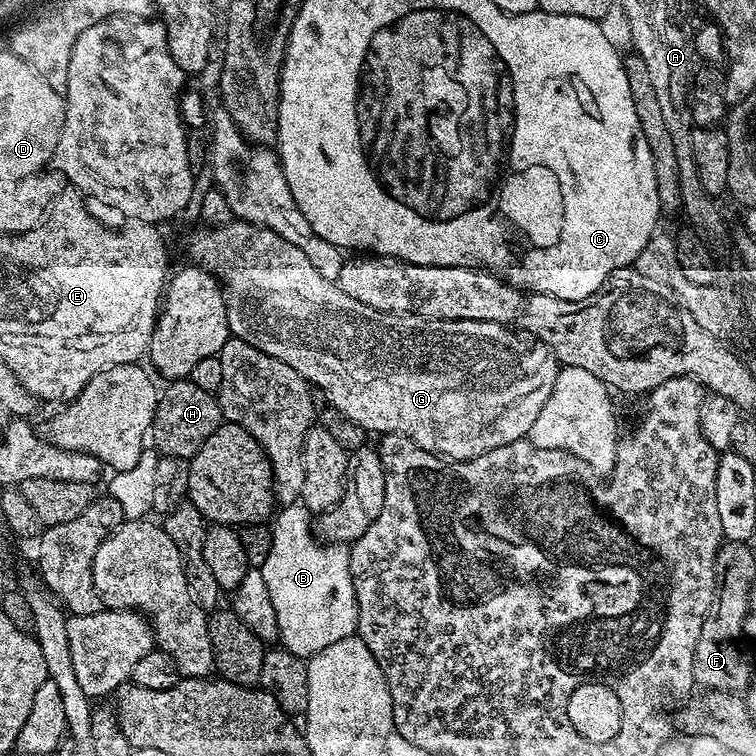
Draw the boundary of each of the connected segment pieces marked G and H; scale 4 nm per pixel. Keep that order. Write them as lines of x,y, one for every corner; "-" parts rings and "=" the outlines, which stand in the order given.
235,218
217,228
200,226
200,229
188,240
188,256
192,259
189,261
193,265
210,273
224,289
228,330
235,339
250,342
250,346
278,358
278,362
286,362
286,366
294,366
294,370
298,370
298,374
302,374
302,378
306,378
313,389
321,388
328,395
327,403
331,407
346,418
350,418
350,422
362,426
368,434
397,432
410,438
427,452
443,456
449,462
473,460
498,446
506,446
515,440
525,439
534,426
542,406
546,406
550,394
556,389
556,379
560,374
561,365
554,353
539,340
531,339
513,330
509,325
499,324
493,320
438,320
415,312
374,310
374,306
366,306
358,302
358,298
350,298
350,294
340,289
337,281
322,278
322,274
318,274
318,269
311,264
310,258
306,258
306,254
302,254
302,250
298,250
294,242
286,242
286,238
274,234
274,230
269,228
=
191,379
171,381
166,387
159,395
150,438
152,442
154,440
153,447
159,455
189,460
201,449
206,438
224,422
221,406
215,393
199,389

